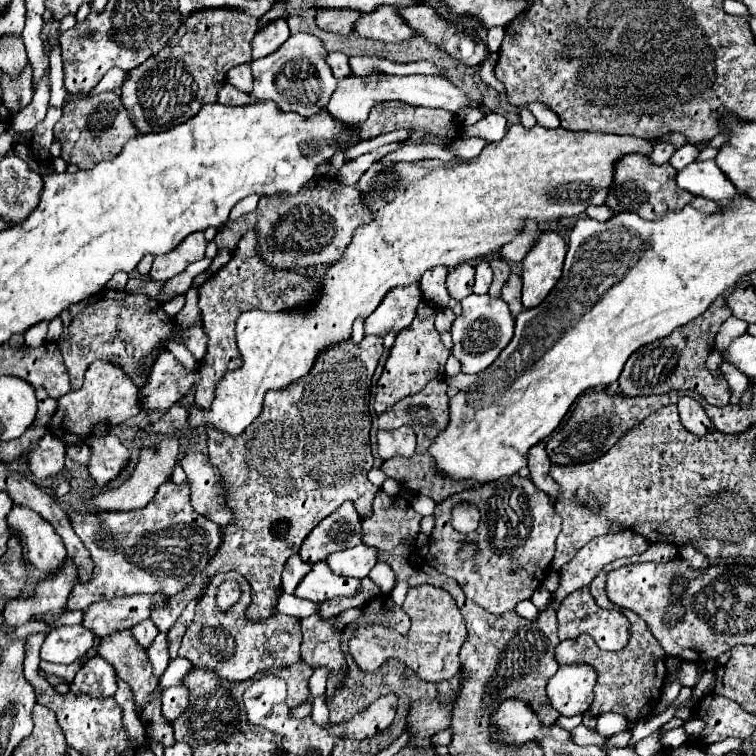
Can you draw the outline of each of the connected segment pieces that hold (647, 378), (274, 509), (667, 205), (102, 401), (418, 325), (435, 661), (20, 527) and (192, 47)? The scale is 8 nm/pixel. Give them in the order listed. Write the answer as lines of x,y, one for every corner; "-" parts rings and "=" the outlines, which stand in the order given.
708,307
700,317
692,319
692,323
686,323
684,327
678,327
672,331
672,335
658,339
656,343
648,343
648,347
640,347
640,351
634,351
624,365
624,371
620,379
606,387
606,393
610,395
652,395
652,393
670,393
670,391
696,391
700,393
706,403
710,405
728,405
730,391
726,379
714,377
706,369
706,357
714,349
714,337
718,333
718,327
730,317
730,307
=
366,335
360,343
352,339
330,347
316,359
316,365
304,379
292,383
284,391
268,391
264,395
264,407
258,419
244,431
244,435
232,437
222,435
214,427
206,429
208,435
208,457
218,469
220,487
226,491
226,505
234,513
234,523
222,527
220,551
208,563
204,576
213,578
216,573
238,571
252,585
252,605
248,607
248,617
252,621
270,615
280,589
280,573
290,555
298,553
306,535
328,517
338,505
350,499
362,519
372,515
372,499
376,487
368,481
368,471
372,469
374,457
370,449
370,379
382,355
382,337
=
632,153
632,155
626,155
622,157
618,163
616,163
616,175
614,175
614,185
608,193
608,201
606,205
616,211
616,213
636,213
640,215
642,219
646,221
654,221
654,219
660,219
668,213
674,213
674,211
680,211
684,209
686,205
698,209
698,211
704,211
704,213
720,213
722,211
722,205
716,203
716,201
708,201
704,197
696,197
688,191
682,191
678,185
676,185
676,169
670,165
670,163
664,163
664,165
654,165
650,163
648,157
644,155
638,155
638,153
=
97,360
92,363
84,375
84,383
91,382
92,385
84,385
80,391
70,391
58,401
58,409
54,417
50,419
48,431
62,439
64,443
80,443
86,437
90,437
92,427
98,423
118,425
134,415
138,415
140,409
136,409
138,401
138,387
112,363
104,360
=
420,303
412,325
398,333
394,347
390,349
390,357
386,361
382,377
378,381
378,389
376,389
374,409
378,415
384,413
388,407
392,407
396,401
404,399
406,395
420,391
428,381
444,379
444,365
450,353
440,341
440,333
434,327
434,319
436,319
436,311
428,303
=
418,585
410,587
402,607
412,619
412,627
406,635
400,635
398,631
392,631
390,627
380,623
366,623
354,631
354,635
348,641
348,649
356,665
362,671
370,673
376,671
388,659
396,657
428,683
442,683
458,675
458,651
466,639
466,623
460,615
460,609
456,607
456,601
444,589
432,585
=
14,505
8,515
8,523
26,539
30,563
46,575
60,571
66,563
66,547
56,535
54,527
48,525
40,515
28,507
=
202,9
192,13
186,21
186,33
180,39
178,45
170,47
166,45
156,55
152,55
148,61
144,61
140,67
132,69
122,85
122,103
130,113
132,123
140,133
154,133
154,131
166,131
180,123
186,123
192,119
204,105
216,103
218,91
226,83
226,73
242,63
248,63
250,57
250,41
258,31
258,19
244,15
238,9

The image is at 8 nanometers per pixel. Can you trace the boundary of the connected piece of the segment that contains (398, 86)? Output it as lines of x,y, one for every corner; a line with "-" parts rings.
372,73
368,83
364,83
364,79
356,77
356,75
340,79
338,81
338,89
334,91
334,95
332,95
330,103
328,103
328,113
336,121
340,121
342,125
348,125
350,129
356,129
366,121
370,109
376,103
390,101
390,99
398,99
398,101
404,101
404,103
414,105
414,107
446,109
450,113
458,113
462,107
480,107
478,103
470,101
464,91
460,91
452,81
448,81
444,77
426,77
426,75
394,77
394,75
386,75
386,73

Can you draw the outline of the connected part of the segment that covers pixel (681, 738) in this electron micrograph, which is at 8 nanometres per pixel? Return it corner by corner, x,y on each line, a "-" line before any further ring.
680,727
680,729
672,729
672,731
666,731
664,735
660,735
660,743
666,747
666,749
676,749
680,745
684,745
688,741
686,737
686,731

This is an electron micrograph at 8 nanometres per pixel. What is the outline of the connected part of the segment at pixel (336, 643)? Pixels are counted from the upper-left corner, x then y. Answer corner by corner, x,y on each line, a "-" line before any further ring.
318,615
306,617
302,625
302,661
310,667
326,667
330,671
326,701
334,695
336,687
346,675
344,653
340,649
340,631
334,629
334,619
320,619

